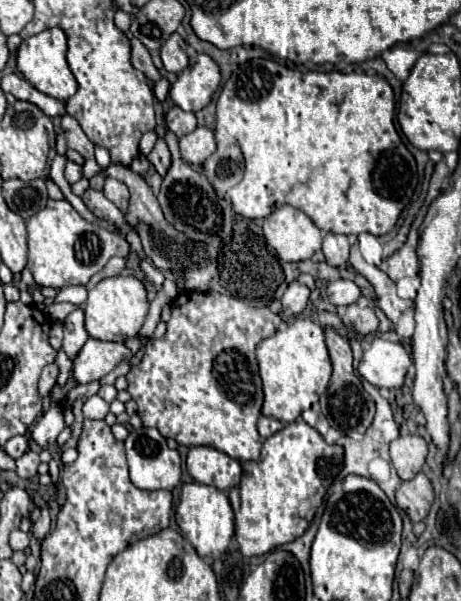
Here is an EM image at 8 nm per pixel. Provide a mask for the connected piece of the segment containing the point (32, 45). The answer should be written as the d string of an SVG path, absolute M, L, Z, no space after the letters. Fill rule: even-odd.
M46 29L38 35L24 39L22 45L18 47L16 69L38 91L42 91L54 99L60 99L60 101L68 101L78 89L78 83L76 83L76 79L68 67L68 61L66 61L66 35L62 33L62 29Z

